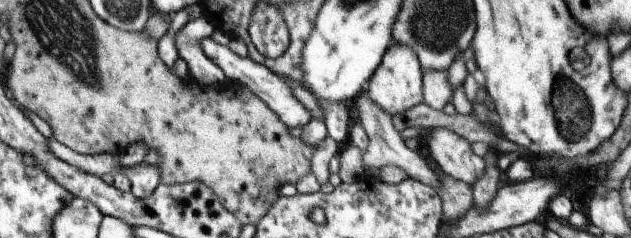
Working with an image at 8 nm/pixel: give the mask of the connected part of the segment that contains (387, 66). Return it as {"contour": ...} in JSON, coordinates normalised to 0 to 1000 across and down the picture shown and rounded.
{"contour":[[[621,181],[605,231],[601,273],[588,303],[578,370],[580,395],[593,437],[623,492],[669,429],[669,303],[661,235],[648,193]]]}

